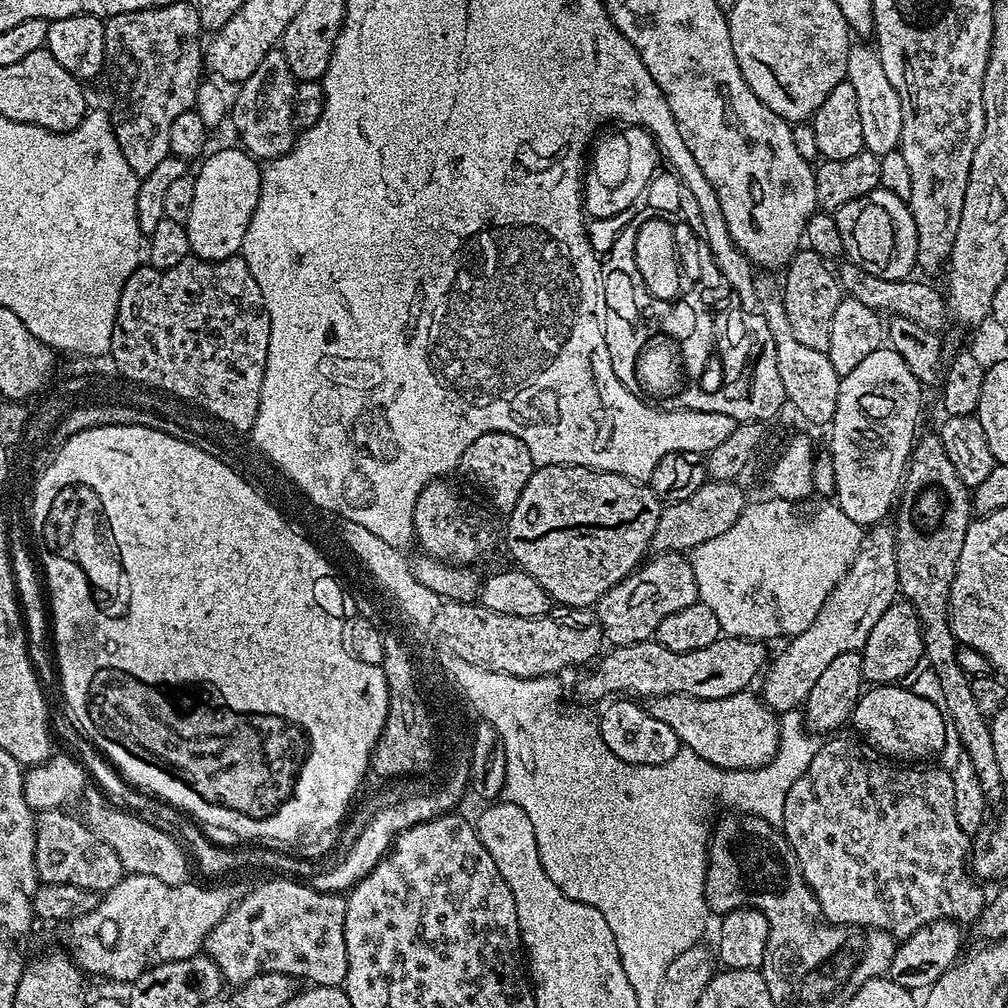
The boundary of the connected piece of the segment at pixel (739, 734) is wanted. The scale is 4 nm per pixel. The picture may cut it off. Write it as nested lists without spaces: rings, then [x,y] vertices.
[[[745,690],[730,694],[730,698],[666,694],[651,697],[646,707],[654,718],[666,722],[666,726],[678,734],[681,745],[698,754],[698,758],[706,758],[706,762],[726,770],[762,768],[778,750],[780,722],[777,713],[766,707],[759,695],[751,696],[750,693]]]

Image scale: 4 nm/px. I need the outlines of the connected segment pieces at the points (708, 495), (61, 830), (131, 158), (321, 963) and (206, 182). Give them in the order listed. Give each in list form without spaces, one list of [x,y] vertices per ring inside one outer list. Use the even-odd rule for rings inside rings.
[[[709,480],[707,484],[698,486],[690,498],[682,498],[682,502],[664,504],[660,509],[658,527],[654,530],[651,551],[691,553],[693,548],[702,546],[702,542],[710,542],[710,538],[718,538],[730,530],[730,526],[741,523],[745,515],[744,492],[739,483],[730,480]]]
[[[53,810],[36,816],[36,875],[43,883],[70,882],[91,892],[106,893],[126,873],[118,854],[97,836],[83,819],[67,816],[67,811]]]
[[[173,2],[170,6],[158,6],[146,10],[134,10],[126,14],[110,16],[104,20],[104,62],[107,71],[112,71],[112,88],[116,91],[116,100],[120,103],[120,112],[112,116],[114,138],[118,138],[118,146],[122,146],[122,155],[130,162],[130,170],[143,178],[150,170],[158,167],[162,158],[170,155],[170,126],[174,126],[174,118],[178,114],[186,114],[196,107],[198,85],[205,67],[202,55],[202,29],[198,10],[191,3]]]
[[[272,878],[276,880],[268,880],[265,884],[257,886],[253,892],[245,894],[244,898],[233,903],[232,908],[222,918],[222,922],[218,922],[218,926],[214,926],[214,930],[210,930],[206,941],[206,954],[218,966],[218,970],[224,976],[225,981],[229,985],[239,986],[250,982],[250,978],[255,978],[257,974],[286,974],[287,976],[296,977],[297,981],[307,982],[312,986],[322,988],[338,988],[343,985],[346,978],[346,970],[348,969],[348,955],[346,954],[346,906],[348,905],[347,895],[339,892],[319,892],[312,888],[311,883],[301,882],[296,878]]]
[[[235,147],[209,151],[199,165],[201,168],[194,172],[194,202],[190,205],[186,227],[192,247],[191,255],[200,260],[225,260],[237,255],[242,238],[246,238],[246,226],[250,226],[258,206],[261,165],[243,147]]]

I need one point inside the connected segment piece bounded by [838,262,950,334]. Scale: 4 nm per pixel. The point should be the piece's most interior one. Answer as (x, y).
(908, 298)

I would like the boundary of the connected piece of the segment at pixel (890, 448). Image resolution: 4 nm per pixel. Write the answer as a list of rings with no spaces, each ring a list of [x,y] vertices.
[[[890,346],[877,348],[857,369],[840,379],[838,404],[829,429],[828,445],[834,466],[834,498],[843,513],[863,528],[881,523],[893,507],[918,434],[916,426],[920,416],[922,391],[920,380],[911,373],[902,356]]]

